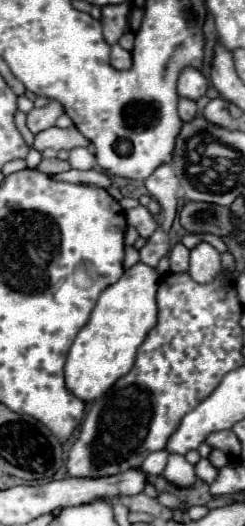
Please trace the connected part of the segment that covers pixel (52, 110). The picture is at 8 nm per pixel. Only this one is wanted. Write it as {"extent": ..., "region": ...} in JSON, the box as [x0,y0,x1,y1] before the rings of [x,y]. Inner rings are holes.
{"extent":[27,99,63,133],"region":[[[51,99],[45,107],[33,109],[27,113],[27,127],[31,129],[31,133],[39,133],[43,129],[53,127],[55,121],[59,119],[59,115],[63,115],[63,105],[59,105],[59,101],[55,101],[55,99]]]}

